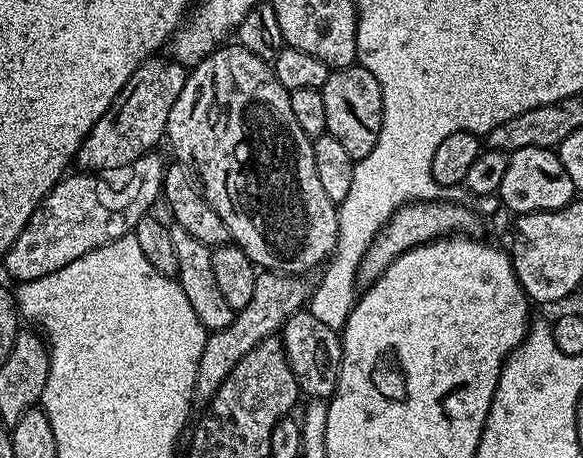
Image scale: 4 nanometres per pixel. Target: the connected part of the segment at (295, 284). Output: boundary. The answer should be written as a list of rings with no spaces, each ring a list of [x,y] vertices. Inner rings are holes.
[[[268,272],[258,273],[255,280],[255,293],[251,296],[251,304],[247,304],[247,308],[236,311],[233,316],[233,322],[227,324],[227,328],[222,330],[214,330],[206,337],[205,347],[203,348],[203,356],[199,356],[199,372],[195,376],[195,392],[194,399],[198,403],[208,404],[213,398],[215,384],[219,384],[231,372],[231,368],[235,368],[239,352],[244,352],[255,348],[262,340],[270,337],[274,332],[280,331],[285,325],[286,318],[290,318],[295,311],[302,309],[309,301],[311,293],[310,283],[305,283],[306,279],[301,276],[292,274],[270,274]]]

